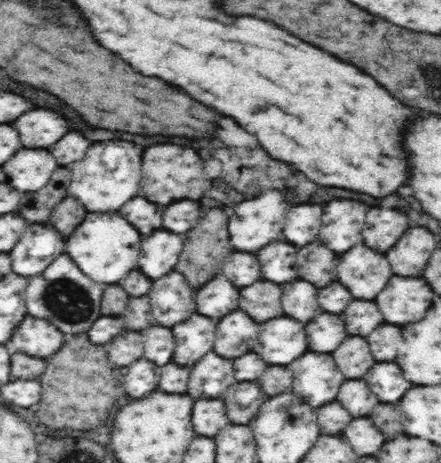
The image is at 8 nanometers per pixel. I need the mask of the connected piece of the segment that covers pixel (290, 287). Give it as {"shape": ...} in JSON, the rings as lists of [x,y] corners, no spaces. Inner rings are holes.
{"shape":[[[295,280],[289,284],[281,284],[281,288],[283,288],[281,304],[287,316],[299,322],[309,322],[311,318],[315,318],[315,314],[319,312],[319,304],[317,288],[311,282]]]}

